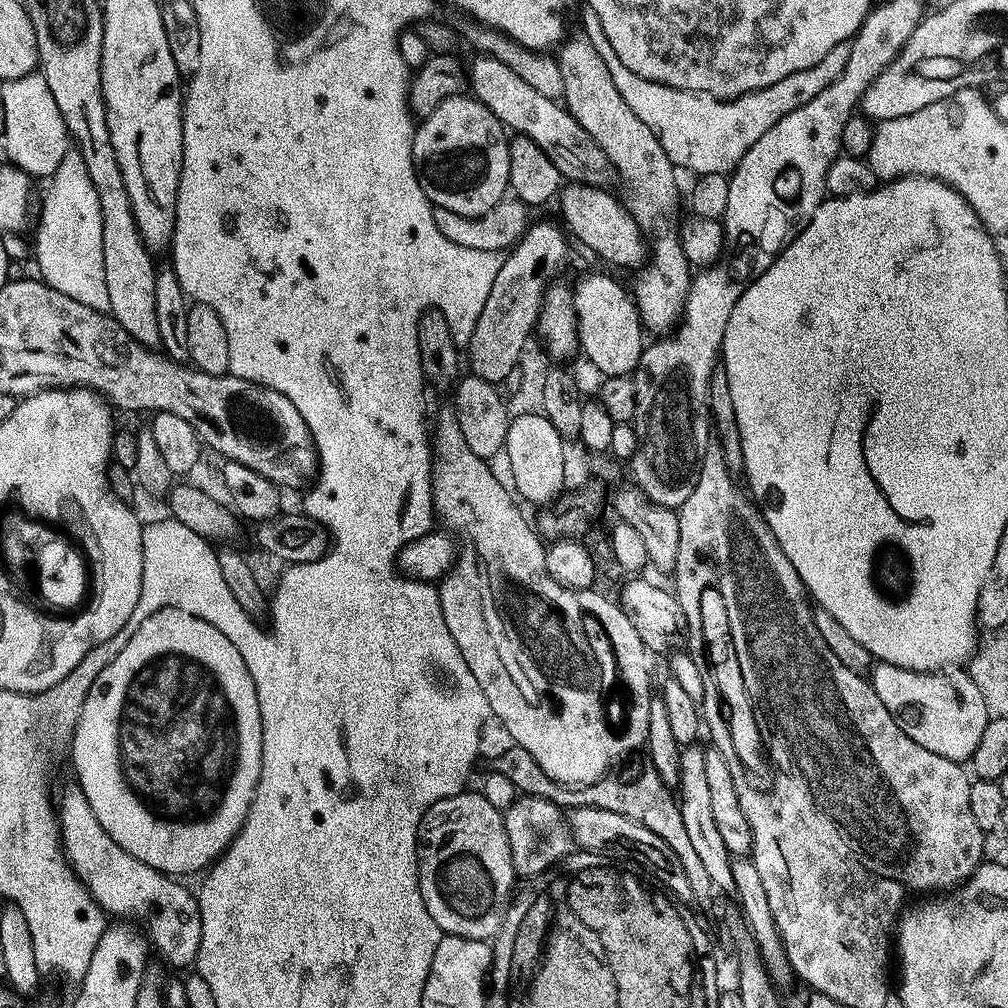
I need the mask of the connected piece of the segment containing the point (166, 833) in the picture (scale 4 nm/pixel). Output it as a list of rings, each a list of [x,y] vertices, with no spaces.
[[[163,608],[150,614],[146,622],[130,634],[130,642],[118,650],[114,662],[94,678],[94,686],[90,686],[90,694],[86,694],[86,702],[82,702],[82,710],[76,719],[76,729],[70,733],[71,740],[72,768],[80,779],[80,793],[90,804],[90,810],[94,812],[94,818],[98,818],[102,830],[106,830],[122,850],[138,858],[138,862],[166,876],[185,878],[191,872],[203,873],[228,849],[229,842],[238,834],[258,786],[262,764],[262,720],[258,714],[254,678],[250,678],[250,670],[246,670],[246,662],[242,662],[242,654],[238,654],[234,642],[230,642],[222,630],[210,626],[210,622],[202,622],[202,618],[194,618],[194,614],[186,614],[186,610]]]

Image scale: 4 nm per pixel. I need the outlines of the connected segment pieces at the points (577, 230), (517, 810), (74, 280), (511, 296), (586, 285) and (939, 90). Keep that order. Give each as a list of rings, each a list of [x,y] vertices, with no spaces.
[[[575,182],[565,183],[558,197],[561,216],[559,219],[573,241],[580,240],[582,247],[589,248],[606,263],[617,264],[620,268],[639,269],[646,260],[646,237],[623,203],[617,197],[615,200],[610,193],[608,188],[595,188]]]
[[[520,794],[510,807],[503,809],[502,815],[506,826],[506,838],[510,844],[512,865],[517,877],[539,877],[568,855],[570,829],[566,823],[565,813],[554,802],[542,797]]]
[[[68,151],[47,184],[40,225],[36,228],[36,248],[34,244],[34,257],[42,268],[41,278],[58,294],[66,294],[66,298],[74,298],[74,302],[82,302],[90,310],[108,312],[106,270],[102,270],[102,214],[82,154]]]
[[[548,220],[529,223],[522,239],[504,256],[502,270],[498,270],[494,286],[490,286],[490,295],[475,313],[476,325],[468,340],[468,356],[466,352],[467,363],[468,360],[472,363],[471,375],[500,386],[506,374],[519,366],[519,356],[530,344],[528,335],[537,331],[545,291],[557,279],[556,271],[568,256],[569,237],[556,224]]]
[[[592,272],[574,284],[572,293],[572,309],[576,311],[576,326],[580,330],[580,348],[588,355],[588,360],[604,372],[605,377],[627,376],[635,373],[636,365],[640,363],[640,354],[646,347],[645,329],[640,322],[640,312],[636,309],[635,301],[628,292],[612,276],[603,276],[600,272]]]
[[[933,11],[921,19],[920,24],[906,38],[906,46],[900,53],[870,82],[866,94],[859,102],[858,108],[868,120],[879,122],[890,118],[902,118],[905,114],[914,114],[932,102],[942,102],[963,88],[979,89],[990,78],[1005,75],[1005,68],[996,68],[992,64],[992,44],[984,36],[964,36],[956,20],[940,20],[940,11]]]

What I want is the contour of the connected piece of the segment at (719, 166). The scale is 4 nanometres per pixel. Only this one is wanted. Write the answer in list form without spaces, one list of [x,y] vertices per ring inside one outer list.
[[[584,6],[579,9],[580,20],[584,23],[583,35],[590,38],[594,50],[606,62],[606,70],[610,70],[610,78],[614,86],[618,86],[618,94],[626,98],[626,106],[654,130],[662,150],[672,159],[676,166],[686,166],[697,173],[698,176],[706,174],[720,174],[728,176],[738,166],[738,162],[778,118],[790,114],[798,106],[810,102],[814,94],[822,94],[838,74],[846,66],[849,45],[839,44],[822,58],[814,66],[806,70],[798,70],[778,82],[774,86],[766,86],[762,90],[747,92],[741,96],[736,96],[733,100],[720,100],[716,96],[711,96],[705,92],[695,92],[694,90],[678,90],[658,82],[650,82],[646,78],[638,78],[634,70],[626,70],[622,62],[618,59],[618,54],[614,54],[614,46],[610,46],[610,38],[606,38],[606,30],[602,30],[602,22],[598,22],[598,14],[594,10]]]

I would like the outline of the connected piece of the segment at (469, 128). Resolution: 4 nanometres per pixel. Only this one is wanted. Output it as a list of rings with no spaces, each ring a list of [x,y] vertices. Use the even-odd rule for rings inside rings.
[[[461,94],[459,96],[451,96],[438,105],[430,115],[423,117],[415,125],[412,134],[412,161],[416,167],[416,177],[422,186],[422,190],[432,201],[433,205],[446,210],[454,210],[454,214],[462,214],[463,216],[485,216],[499,200],[505,199],[506,193],[509,191],[508,179],[510,178],[510,154],[508,153],[509,137],[506,133],[505,125],[501,124],[498,117],[491,112],[481,100],[476,99],[471,94]]]

